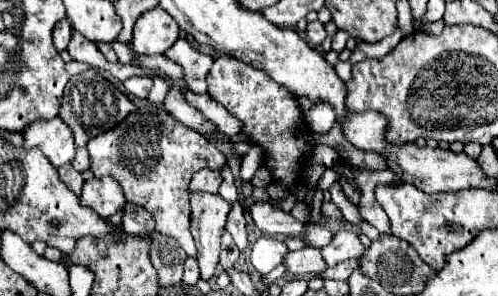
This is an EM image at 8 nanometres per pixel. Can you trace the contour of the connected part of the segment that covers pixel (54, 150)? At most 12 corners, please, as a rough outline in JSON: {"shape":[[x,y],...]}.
{"shape":[[59,117],[29,123],[25,149],[39,147],[55,169],[75,157],[73,133]]}

